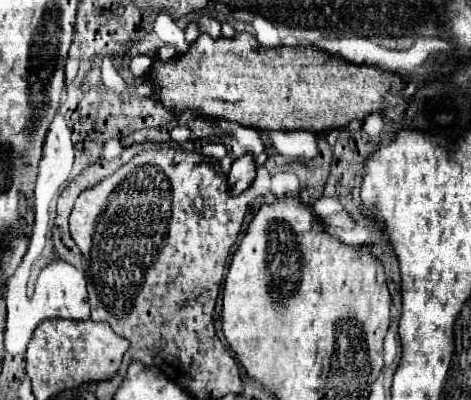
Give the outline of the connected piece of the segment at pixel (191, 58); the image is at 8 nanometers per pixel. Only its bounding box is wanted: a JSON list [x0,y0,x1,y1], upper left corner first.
[148,34,402,130]

